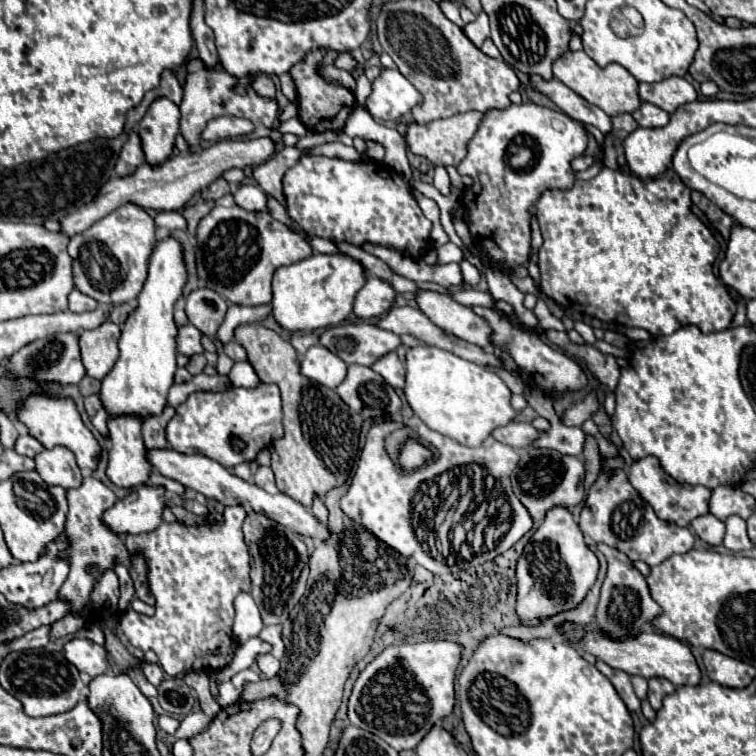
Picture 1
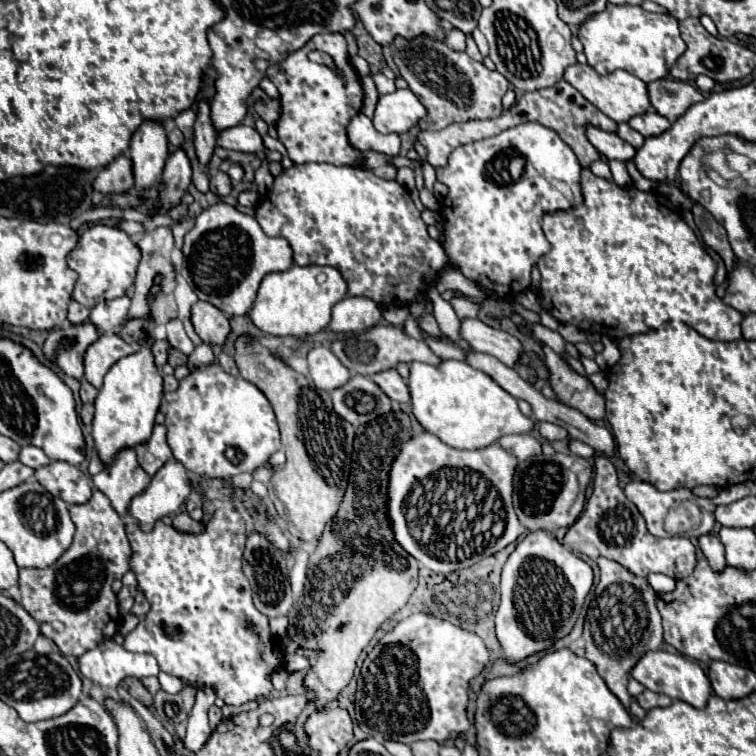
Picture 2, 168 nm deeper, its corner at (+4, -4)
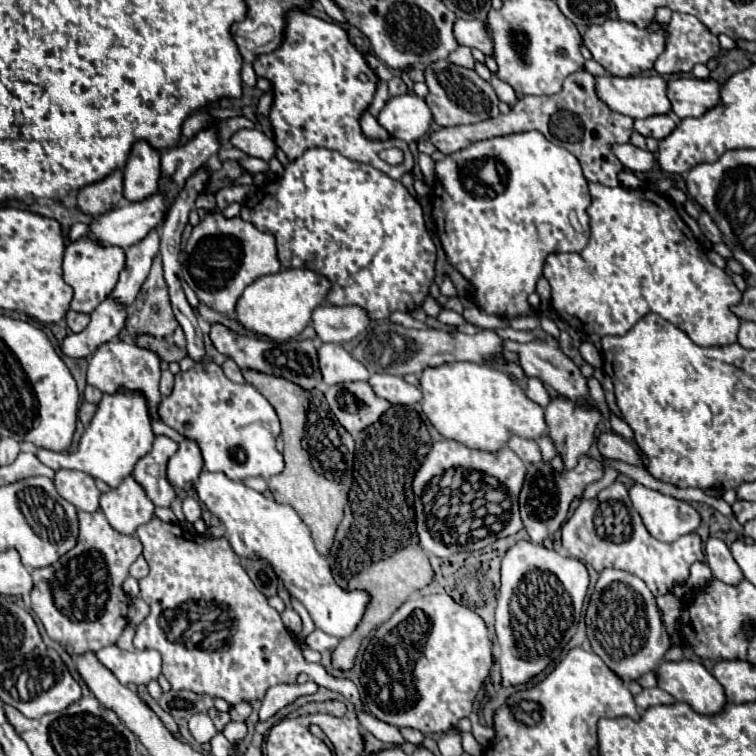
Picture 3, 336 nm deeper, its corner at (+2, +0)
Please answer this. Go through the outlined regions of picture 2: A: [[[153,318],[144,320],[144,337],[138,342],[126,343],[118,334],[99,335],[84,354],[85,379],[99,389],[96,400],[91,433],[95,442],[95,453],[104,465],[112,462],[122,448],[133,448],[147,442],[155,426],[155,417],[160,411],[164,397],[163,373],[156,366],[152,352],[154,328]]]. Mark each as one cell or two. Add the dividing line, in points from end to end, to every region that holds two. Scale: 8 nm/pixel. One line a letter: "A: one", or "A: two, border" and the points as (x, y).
A: two, border (136, 344), (136, 348), (132, 353), (121, 357), (107, 371), (99, 388)

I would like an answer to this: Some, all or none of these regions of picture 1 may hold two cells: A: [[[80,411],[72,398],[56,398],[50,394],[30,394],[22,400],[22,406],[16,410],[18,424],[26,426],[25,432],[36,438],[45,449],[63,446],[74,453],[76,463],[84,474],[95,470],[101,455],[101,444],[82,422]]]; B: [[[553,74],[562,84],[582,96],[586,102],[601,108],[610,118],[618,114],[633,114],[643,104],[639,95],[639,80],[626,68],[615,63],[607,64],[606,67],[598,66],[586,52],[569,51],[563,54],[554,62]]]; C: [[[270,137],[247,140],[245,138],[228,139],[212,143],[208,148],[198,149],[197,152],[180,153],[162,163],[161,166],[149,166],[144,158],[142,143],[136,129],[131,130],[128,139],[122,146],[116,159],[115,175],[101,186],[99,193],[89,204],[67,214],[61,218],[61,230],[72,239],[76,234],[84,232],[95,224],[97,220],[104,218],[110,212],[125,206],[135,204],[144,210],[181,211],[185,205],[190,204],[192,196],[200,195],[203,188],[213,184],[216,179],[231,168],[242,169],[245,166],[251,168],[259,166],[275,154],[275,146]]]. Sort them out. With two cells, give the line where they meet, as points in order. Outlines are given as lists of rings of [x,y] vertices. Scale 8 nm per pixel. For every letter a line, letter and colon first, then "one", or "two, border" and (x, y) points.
A: one
B: one
C: two, border (145, 161), (133, 173), (126, 176), (115, 175)

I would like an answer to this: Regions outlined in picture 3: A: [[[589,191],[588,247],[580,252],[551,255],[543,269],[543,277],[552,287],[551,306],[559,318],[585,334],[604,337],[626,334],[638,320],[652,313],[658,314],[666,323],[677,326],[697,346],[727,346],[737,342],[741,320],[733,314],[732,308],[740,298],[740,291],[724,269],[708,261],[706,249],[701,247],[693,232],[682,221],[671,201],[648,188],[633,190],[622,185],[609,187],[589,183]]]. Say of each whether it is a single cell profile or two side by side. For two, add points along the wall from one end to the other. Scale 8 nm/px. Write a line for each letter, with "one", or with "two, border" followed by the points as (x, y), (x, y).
A: one

